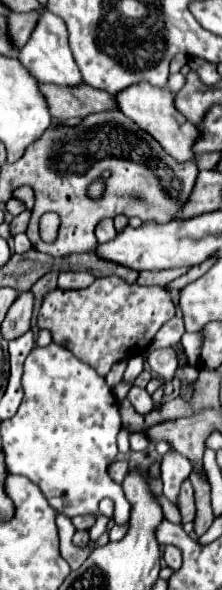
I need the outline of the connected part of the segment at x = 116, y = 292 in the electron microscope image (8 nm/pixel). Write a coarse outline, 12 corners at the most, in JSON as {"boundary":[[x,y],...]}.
{"boundary":[[160,286],[50,290],[38,328],[106,376],[176,314]]}

